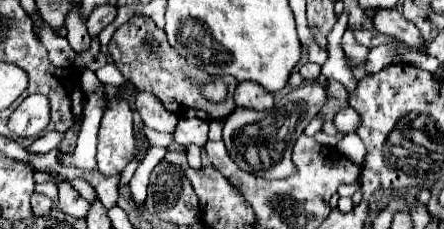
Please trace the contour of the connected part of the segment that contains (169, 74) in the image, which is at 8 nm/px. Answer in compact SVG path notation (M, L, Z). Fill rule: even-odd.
M133 16L129 22L125 22L121 28L115 30L111 42L109 42L109 54L111 60L115 62L115 66L121 70L123 76L127 76L135 88L139 92L149 90L153 92L161 104L165 106L165 110L177 114L179 118L189 118L189 116L197 116L201 120L213 122L213 120L225 120L233 110L235 110L235 102L233 102L233 90L237 88L237 80L231 76L223 76L223 80L229 84L229 94L227 100L221 106L213 106L209 104L197 90L197 86L193 86L191 82L185 80L185 76L191 76L197 82L207 82L211 80L211 76L207 76L205 72L191 68L167 42L165 38L165 30L157 28L155 22L147 16Z

